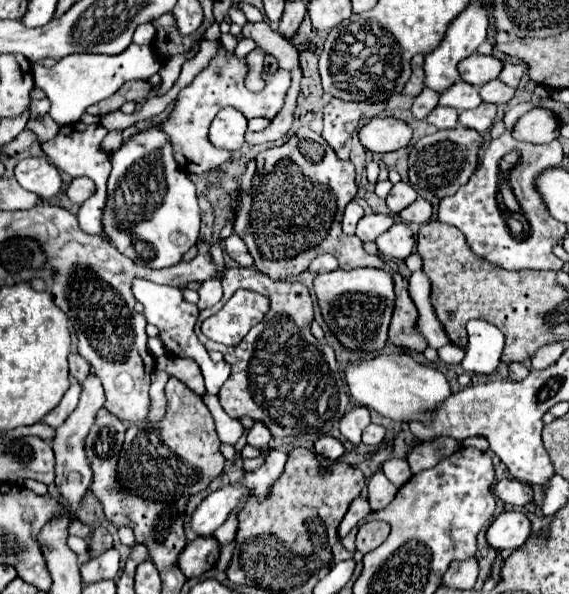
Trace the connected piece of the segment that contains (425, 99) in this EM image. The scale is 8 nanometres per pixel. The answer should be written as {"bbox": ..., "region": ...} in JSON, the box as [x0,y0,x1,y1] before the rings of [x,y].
{"bbox":[413,87,439,119],"region":[[[427,87],[423,89],[421,95],[417,95],[417,99],[413,101],[413,117],[415,119],[425,119],[435,107],[437,107],[437,101],[439,101],[439,95],[435,91],[429,91]]]}

